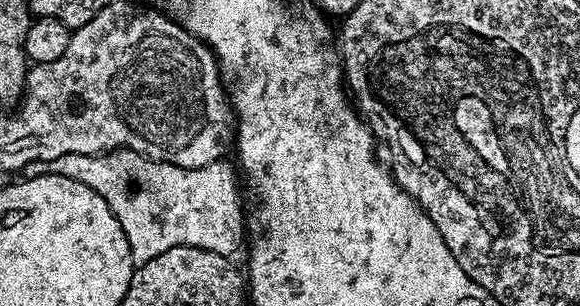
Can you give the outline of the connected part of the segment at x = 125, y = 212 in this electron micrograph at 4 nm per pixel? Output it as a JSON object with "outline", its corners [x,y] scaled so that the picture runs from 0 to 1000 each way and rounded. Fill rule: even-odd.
{"outline":[[[205,487],[174,507],[117,500],[90,523],[83,559],[88,572],[138,592],[186,657],[186,683],[193,683],[200,722],[207,722],[207,748],[214,748],[214,775],[221,775],[224,837],[233,863],[240,863],[262,853],[262,840],[276,840],[276,827],[290,827],[290,814],[305,807],[343,807],[391,840],[402,837],[410,778],[421,768],[421,690],[417,703],[417,676],[410,667],[412,575],[393,536],[378,526],[338,552],[317,552],[295,533],[278,533],[274,520],[257,520],[252,507],[236,507],[231,493]]]}

